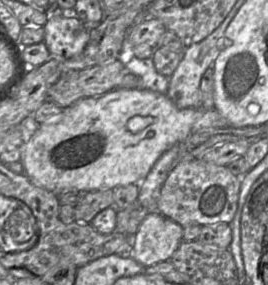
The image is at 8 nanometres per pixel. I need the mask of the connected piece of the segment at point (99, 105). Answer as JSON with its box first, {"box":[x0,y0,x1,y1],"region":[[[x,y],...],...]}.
{"box":[20,87,234,195],"region":[[[141,87],[115,88],[101,95],[82,98],[63,108],[57,123],[41,124],[30,140],[23,144],[20,161],[26,176],[56,195],[71,189],[88,192],[129,184],[140,187],[142,180],[167,149],[182,144],[192,131],[214,127],[234,126],[215,109],[179,108],[164,93]]]}

